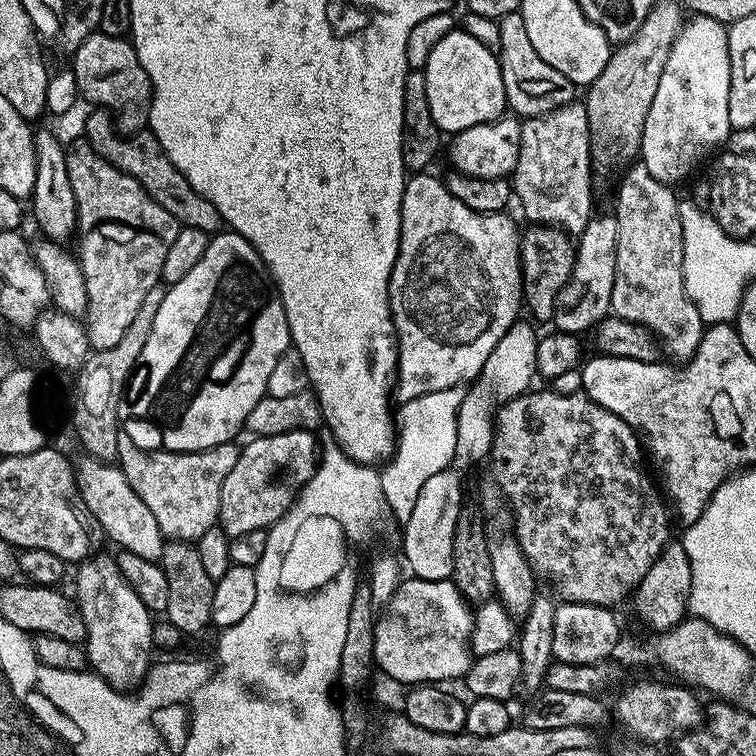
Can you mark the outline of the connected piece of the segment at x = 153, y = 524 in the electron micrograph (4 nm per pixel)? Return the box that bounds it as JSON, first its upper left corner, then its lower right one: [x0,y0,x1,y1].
[75,455,166,562]

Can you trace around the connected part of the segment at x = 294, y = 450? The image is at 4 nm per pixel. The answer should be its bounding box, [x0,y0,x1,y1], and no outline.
[218,432,318,538]

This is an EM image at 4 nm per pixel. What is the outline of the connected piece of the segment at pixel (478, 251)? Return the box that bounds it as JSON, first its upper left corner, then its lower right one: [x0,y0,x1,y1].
[388,174,522,405]

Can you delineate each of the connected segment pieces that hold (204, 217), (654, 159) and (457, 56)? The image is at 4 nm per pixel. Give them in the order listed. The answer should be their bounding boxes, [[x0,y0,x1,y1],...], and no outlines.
[[84,106,222,234],[639,15,733,186],[422,30,508,134]]

